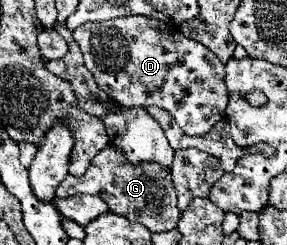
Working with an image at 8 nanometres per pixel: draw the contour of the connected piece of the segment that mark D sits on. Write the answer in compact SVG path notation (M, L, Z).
M124 16L100 24L82 24L74 30L86 68L94 74L96 84L120 106L160 106L168 110L188 136L202 136L225 117L228 94L224 88L224 64L204 44L180 36L174 26L146 16Z

